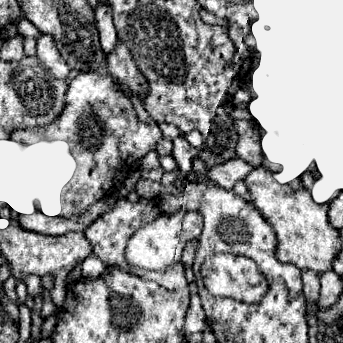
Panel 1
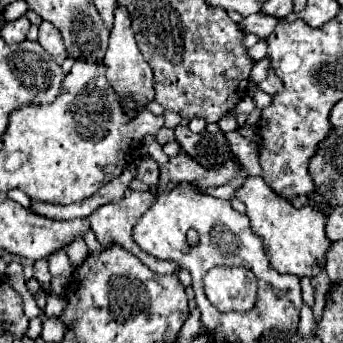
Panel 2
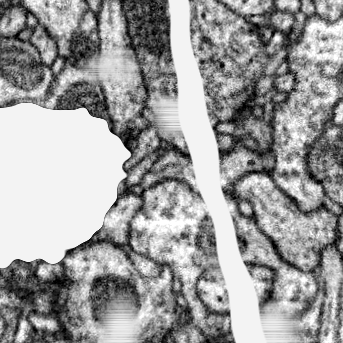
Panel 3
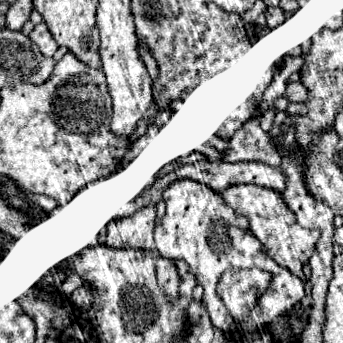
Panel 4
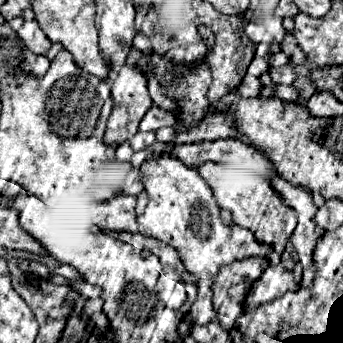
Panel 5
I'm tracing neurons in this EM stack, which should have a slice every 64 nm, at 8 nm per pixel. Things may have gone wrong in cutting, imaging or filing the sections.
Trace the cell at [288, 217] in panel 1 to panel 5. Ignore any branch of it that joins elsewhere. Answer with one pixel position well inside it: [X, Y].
[254, 206]

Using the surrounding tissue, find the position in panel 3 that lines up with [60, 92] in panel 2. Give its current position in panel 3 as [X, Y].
[52, 93]

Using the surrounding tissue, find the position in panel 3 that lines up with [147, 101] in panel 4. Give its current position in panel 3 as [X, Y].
[144, 112]

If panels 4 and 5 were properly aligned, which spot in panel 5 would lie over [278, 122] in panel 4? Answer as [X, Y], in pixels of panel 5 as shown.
[254, 102]

